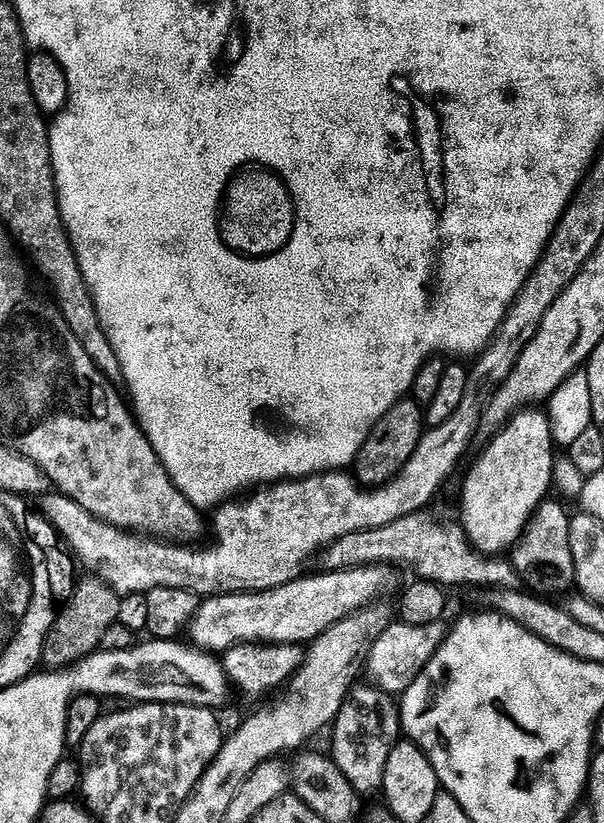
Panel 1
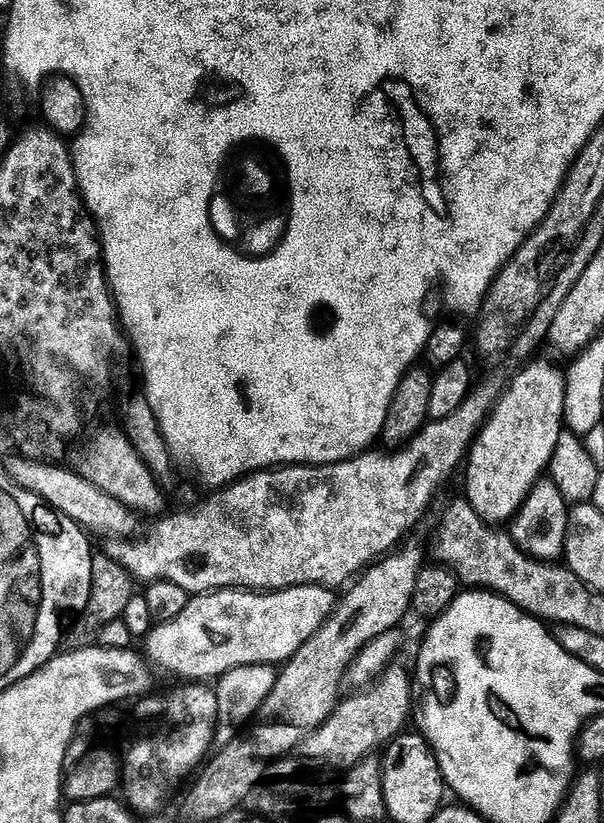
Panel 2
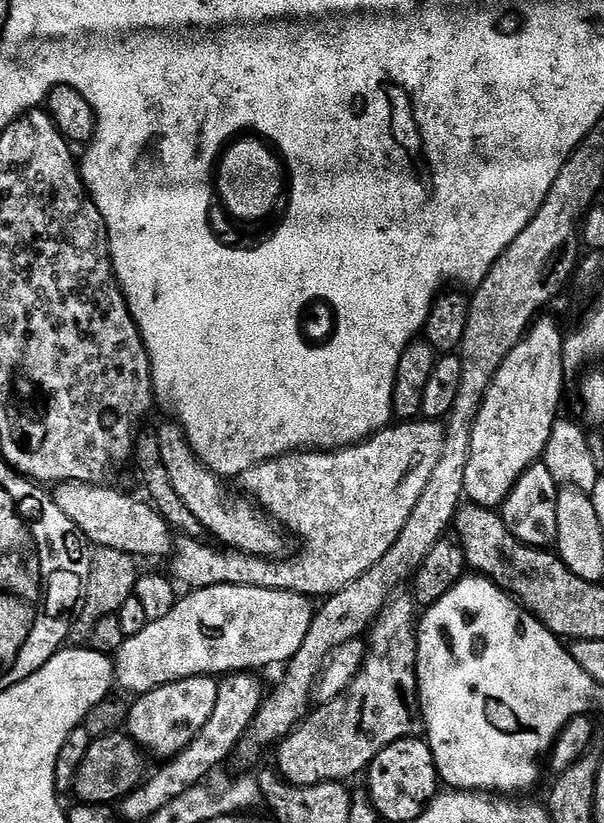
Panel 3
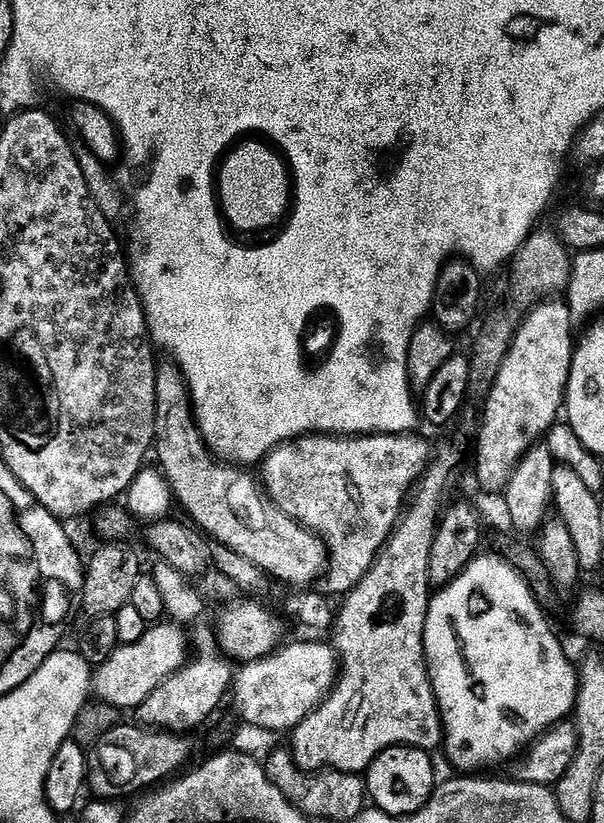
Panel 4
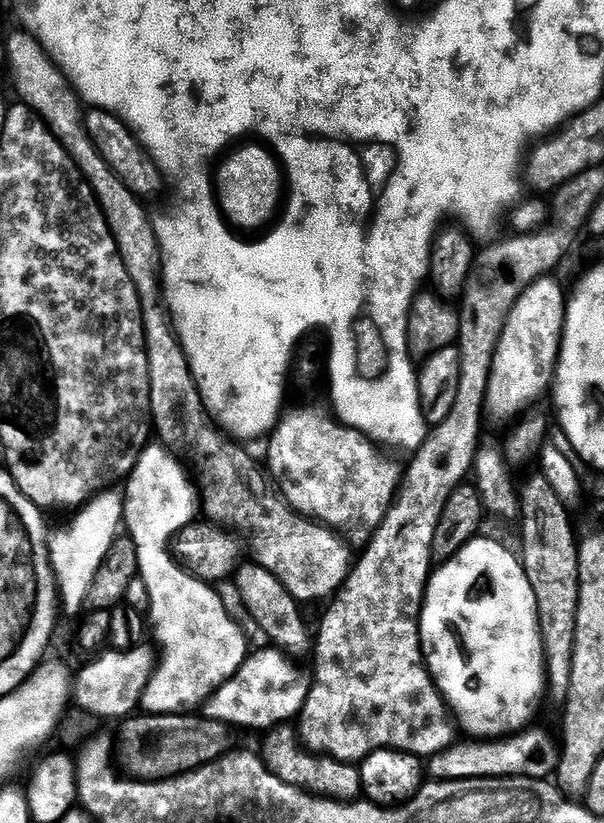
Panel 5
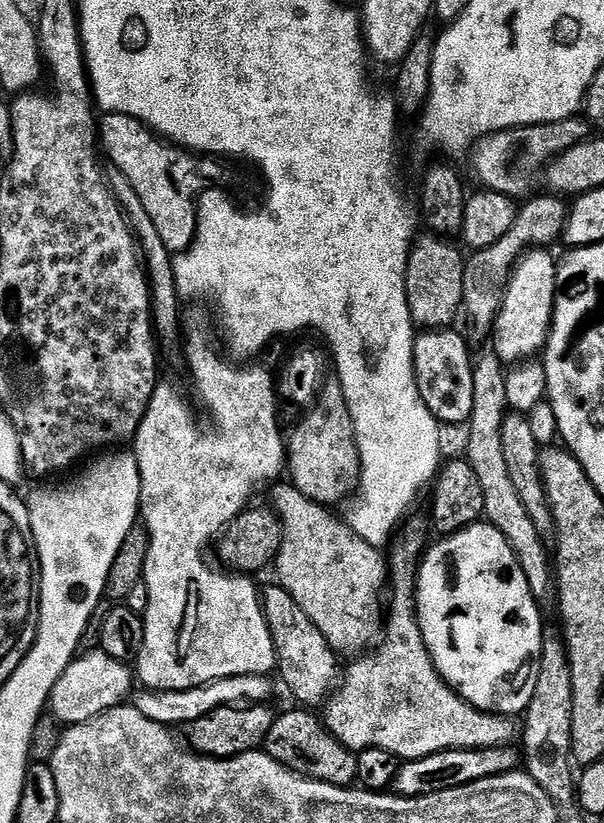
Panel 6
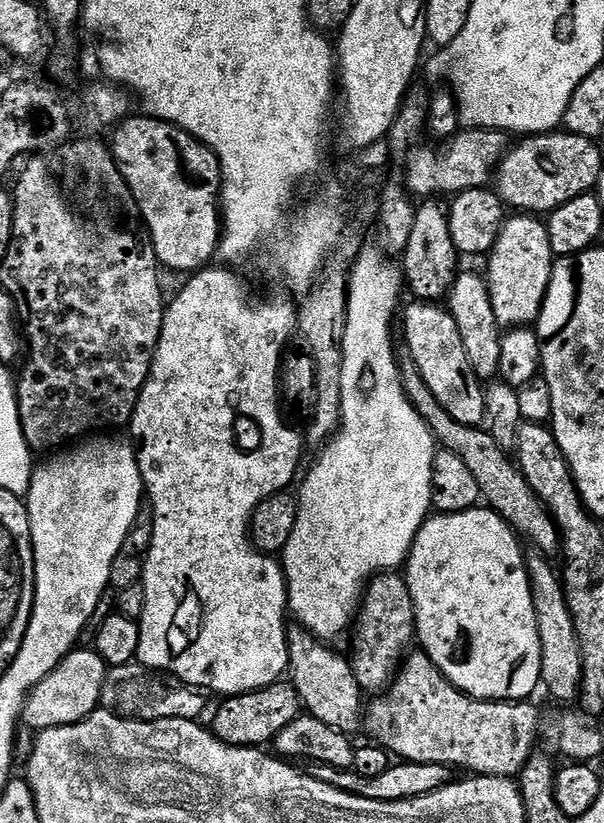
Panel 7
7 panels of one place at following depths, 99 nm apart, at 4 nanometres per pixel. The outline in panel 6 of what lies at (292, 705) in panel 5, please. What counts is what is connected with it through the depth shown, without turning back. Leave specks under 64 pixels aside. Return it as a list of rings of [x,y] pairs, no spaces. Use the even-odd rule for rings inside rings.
[[[271,675],[231,676],[230,678],[215,680],[209,684],[203,684],[197,688],[191,688],[190,690],[178,690],[174,694],[174,699],[170,698],[167,692],[140,690],[135,693],[134,706],[137,710],[143,712],[146,718],[150,718],[150,722],[164,724],[165,721],[173,720],[176,724],[187,726],[195,722],[196,719],[200,719],[204,715],[208,715],[222,707],[235,708],[237,706],[263,704],[271,701],[272,679]],[[160,704],[164,704],[165,709],[160,708]]]

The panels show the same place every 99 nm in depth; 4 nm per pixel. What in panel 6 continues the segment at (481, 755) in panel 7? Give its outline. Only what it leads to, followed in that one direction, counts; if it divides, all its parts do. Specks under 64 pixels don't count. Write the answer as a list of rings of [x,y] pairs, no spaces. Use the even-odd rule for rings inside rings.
[[[411,524],[403,529],[404,537],[402,532],[391,545],[390,603],[386,608],[382,639],[374,650],[353,659],[356,661],[349,668],[347,665],[336,691],[323,709],[322,719],[334,738],[353,752],[359,754],[365,748],[377,748],[394,754],[401,762],[446,750],[507,748],[515,736],[517,739],[517,721],[467,704],[440,677],[436,663],[428,653],[416,616],[416,578],[420,575],[426,543],[423,530]]]

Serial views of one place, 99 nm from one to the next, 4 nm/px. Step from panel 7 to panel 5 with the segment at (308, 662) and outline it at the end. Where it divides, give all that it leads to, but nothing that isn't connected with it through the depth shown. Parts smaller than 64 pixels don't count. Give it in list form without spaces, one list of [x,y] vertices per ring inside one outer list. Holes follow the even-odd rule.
[[[246,562],[241,565],[234,577],[234,585],[238,594],[247,607],[249,616],[255,624],[271,639],[269,640],[281,651],[287,651],[289,657],[304,656],[313,651],[314,632],[308,629],[308,620],[304,617],[305,609],[299,601],[290,594],[276,575],[270,574],[264,566],[258,562]]]

